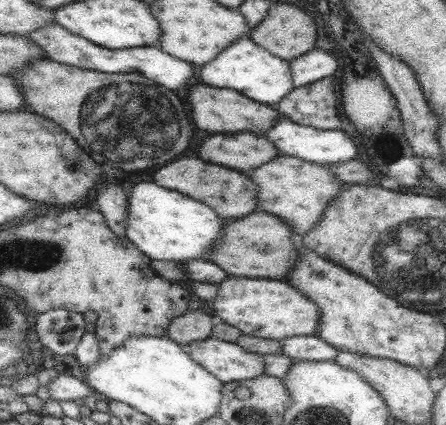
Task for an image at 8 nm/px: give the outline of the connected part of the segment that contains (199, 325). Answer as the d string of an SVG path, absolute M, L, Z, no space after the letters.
M200 308L190 310L170 325L167 336L186 347L192 342L212 337L216 320L216 317L204 314Z

